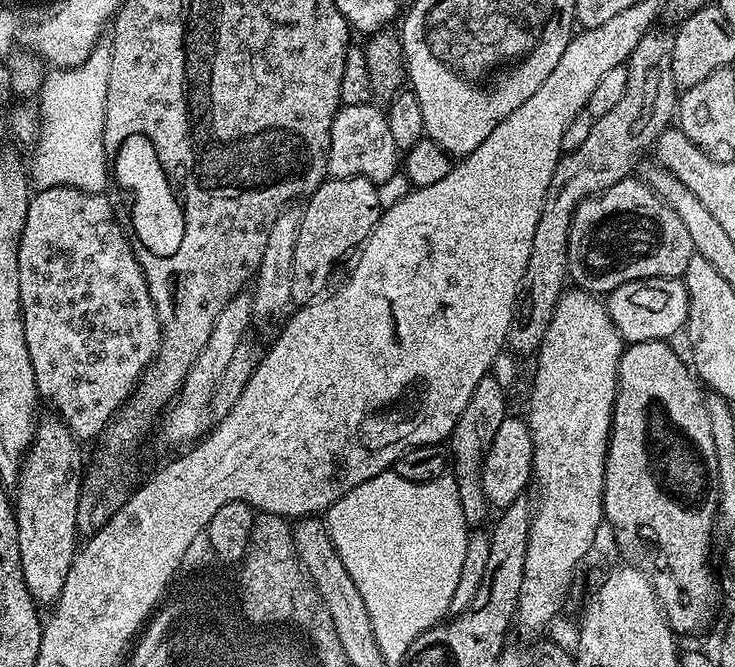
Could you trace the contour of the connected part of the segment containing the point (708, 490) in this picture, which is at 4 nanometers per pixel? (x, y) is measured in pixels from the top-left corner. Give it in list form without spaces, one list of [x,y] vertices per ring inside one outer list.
[[[647,340],[628,344],[620,355],[616,379],[616,405],[612,411],[612,435],[608,437],[608,457],[604,467],[604,518],[607,527],[612,527],[612,536],[616,539],[621,554],[624,555],[621,557],[648,577],[660,603],[660,609],[668,619],[668,625],[673,632],[683,634],[683,632],[696,632],[699,628],[707,626],[712,603],[716,600],[716,580],[712,577],[711,566],[708,565],[708,555],[712,552],[712,544],[714,545],[716,526],[716,463],[714,462],[714,434],[710,434],[710,418],[705,393],[693,369],[686,363],[685,357],[683,360],[670,345],[668,340]]]

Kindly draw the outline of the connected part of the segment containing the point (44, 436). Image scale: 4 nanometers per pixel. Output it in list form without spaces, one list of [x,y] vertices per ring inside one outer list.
[[[58,418],[51,419],[41,419],[37,423],[32,444],[24,455],[20,481],[14,485],[14,511],[18,526],[18,554],[22,558],[22,576],[26,578],[26,586],[33,600],[40,606],[55,605],[62,594],[62,586],[66,586],[66,574],[72,569],[72,560],[78,551],[78,498],[86,475],[86,460],[84,464],[84,456],[80,453],[81,445],[65,424]]]

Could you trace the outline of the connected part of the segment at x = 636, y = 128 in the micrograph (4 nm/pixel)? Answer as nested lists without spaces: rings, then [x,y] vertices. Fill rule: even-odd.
[[[649,29],[631,52],[631,58],[625,65],[626,91],[621,101],[609,113],[595,117],[590,133],[581,146],[572,152],[563,153],[555,166],[534,228],[529,261],[522,276],[519,294],[516,295],[515,314],[508,331],[506,344],[515,355],[530,356],[539,349],[545,328],[565,289],[568,280],[569,230],[577,206],[589,196],[604,192],[618,181],[627,179],[641,150],[651,149],[675,117],[678,89],[673,72],[674,34],[658,29]]]

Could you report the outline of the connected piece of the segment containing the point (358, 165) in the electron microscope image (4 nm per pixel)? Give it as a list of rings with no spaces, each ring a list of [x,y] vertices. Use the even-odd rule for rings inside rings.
[[[372,102],[358,106],[343,105],[330,126],[328,176],[338,180],[365,176],[373,184],[383,186],[395,172],[398,172],[398,149],[390,138],[385,113]]]

